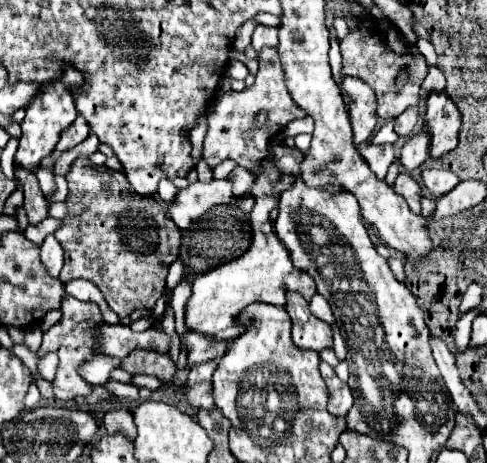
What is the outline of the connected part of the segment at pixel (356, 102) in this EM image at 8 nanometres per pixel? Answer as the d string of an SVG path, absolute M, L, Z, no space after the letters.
M346 76L342 82L342 88L350 94L352 104L350 104L350 122L354 130L354 144L366 142L374 128L376 128L376 98L370 90L368 84L364 84L358 78Z

